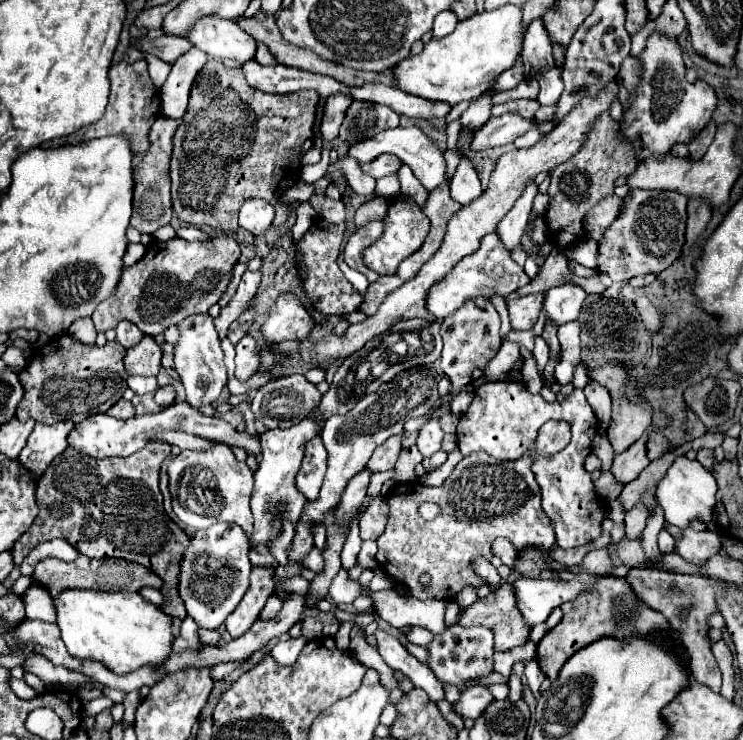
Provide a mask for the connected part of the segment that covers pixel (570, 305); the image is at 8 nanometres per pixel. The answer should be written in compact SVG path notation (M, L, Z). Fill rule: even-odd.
M565 283L565 285L557 285L557 287L551 287L547 291L547 299L545 299L545 307L533 327L533 331L537 335L543 333L543 323L545 319L553 319L557 325L563 325L563 323L569 323L569 321L575 321L579 317L579 311L581 311L581 303L585 301L587 293L575 285L575 283Z

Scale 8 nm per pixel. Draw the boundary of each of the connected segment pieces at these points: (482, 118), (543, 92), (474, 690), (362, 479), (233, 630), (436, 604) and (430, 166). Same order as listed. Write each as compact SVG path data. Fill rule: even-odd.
M491 93L481 95L463 115L461 115L461 125L471 125L471 129L483 125L491 117Z
M554 67L538 81L540 91L537 99L541 105L550 106L559 100L564 90L561 74L562 70L558 67Z
M475 685L475 687L469 687L461 693L461 701L453 709L461 715L463 721L466 719L475 720L491 701L493 701L491 691L485 685Z
M365 467L363 471L359 471L357 475L351 477L351 481L347 483L343 495L341 495L341 501L339 501L339 507L337 507L337 519L341 525L347 525L351 523L351 519L355 517L357 513L357 507L359 503L363 501L365 493L367 493L367 487L369 487L369 481L371 481L371 475L375 471L371 471L369 467Z
M253 569L251 571L251 585L237 605L237 609L227 617L225 629L231 635L231 639L241 637L259 617L267 597L273 593L273 581L271 575L275 571L271 569Z
M395 589L377 591L371 595L375 615L393 627L410 625L425 627L431 633L445 629L443 613L447 601L419 601L412 596L403 597Z
M415 125L413 127L395 127L395 129L389 129L389 131L383 131L383 133L375 135L373 139L367 139L363 143L355 143L349 149L349 155L355 157L355 159L359 159L361 163L371 163L381 153L393 153L393 155L397 155L405 165L411 167L413 175L429 191L435 189L437 185L447 183L447 163L445 163L443 151L419 127L415 127Z

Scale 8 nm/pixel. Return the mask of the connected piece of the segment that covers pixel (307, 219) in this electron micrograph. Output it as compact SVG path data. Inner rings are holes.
M308 201L301 202L296 208L296 222L291 229L291 237L294 242L299 241L308 231L317 217L317 213Z

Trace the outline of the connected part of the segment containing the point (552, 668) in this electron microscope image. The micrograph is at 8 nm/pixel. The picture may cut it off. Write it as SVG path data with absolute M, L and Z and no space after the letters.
M607 577L607 581L599 581L599 585L595 589L591 589L591 593L583 593L583 597L577 597L573 603L564 603L560 608L563 612L561 623L557 627L553 627L551 631L547 631L547 635L537 645L537 663L551 681L557 681L559 669L565 665L565 661L575 651L579 651L603 637L617 637L617 639L647 637L653 641L665 639L669 649L673 649L677 653L677 657L681 657L681 663L685 667L691 665L691 655L687 653L683 643L679 639L673 639L673 635L669 635L671 627L669 627L667 619L663 617L663 613L659 613L659 611L651 609L647 603L639 601L637 595L633 593L631 585L621 577Z

